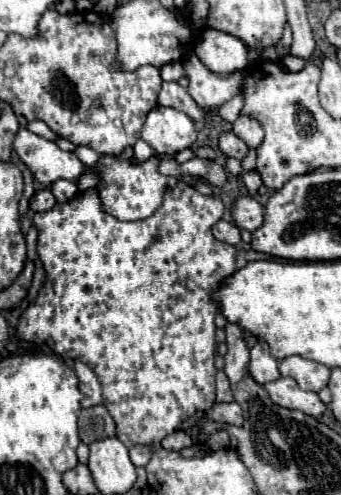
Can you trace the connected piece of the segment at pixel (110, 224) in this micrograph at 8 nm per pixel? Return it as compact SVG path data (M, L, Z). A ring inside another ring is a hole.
M177 181L177 185L165 193L163 205L147 219L121 221L117 217L111 217L109 213L103 211L103 203L101 203L97 189L79 191L71 201L57 203L53 209L35 213L35 217L33 217L33 225L39 229L37 253L47 271L47 279L45 279L45 285L39 291L37 299L33 303L29 303L29 307L23 311L19 325L17 325L17 337L25 339L33 345L47 345L63 361L79 359L95 371L95 375L99 377L99 383L103 387L103 405L117 423L117 439L127 449L131 449L135 445L149 445L149 449L153 453L157 453L161 449L163 437L171 435L175 429L181 427L183 421L187 421L195 413L203 413L205 409L209 409L215 403L215 373L217 373L217 369L215 369L215 329L217 329L215 315L217 315L219 307L211 299L211 293L219 287L219 283L227 275L235 273L235 259L237 259L237 247L217 241L211 233L211 227L223 217L223 211L225 211L225 207L223 207L223 201L219 195L201 195L195 187L191 187L183 181Z

